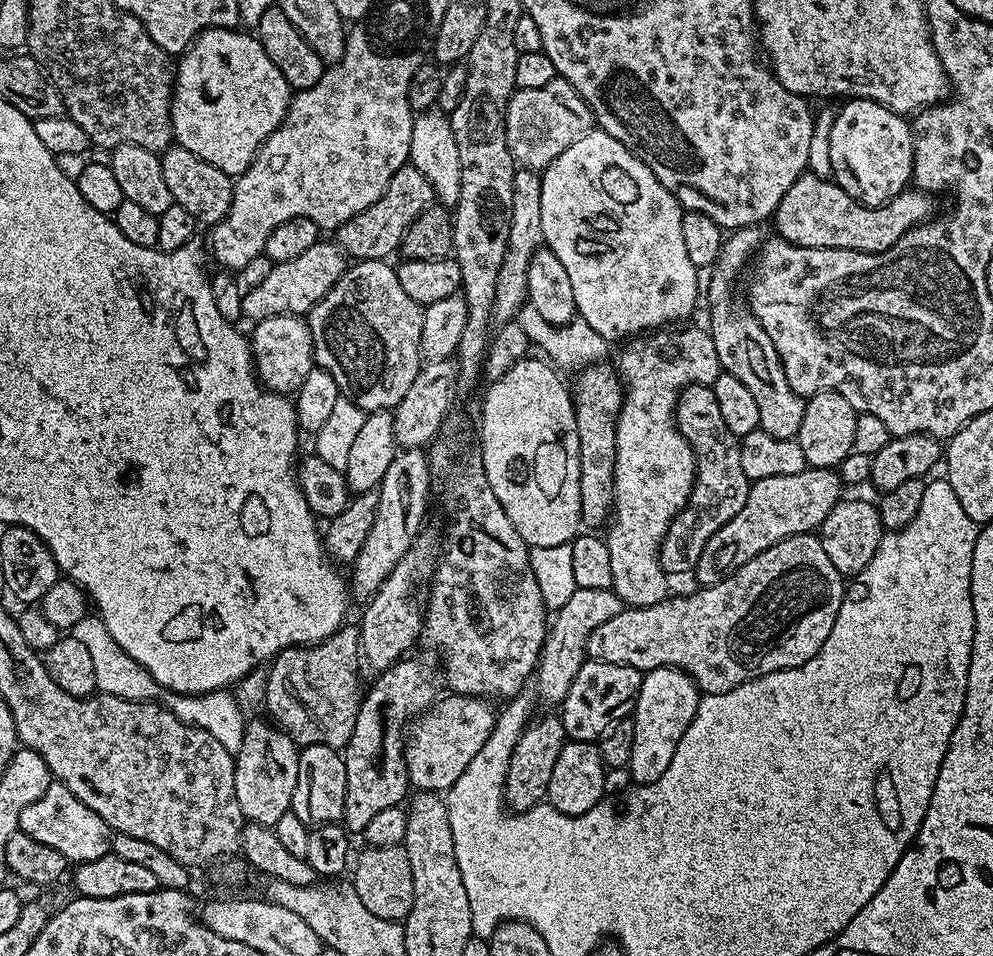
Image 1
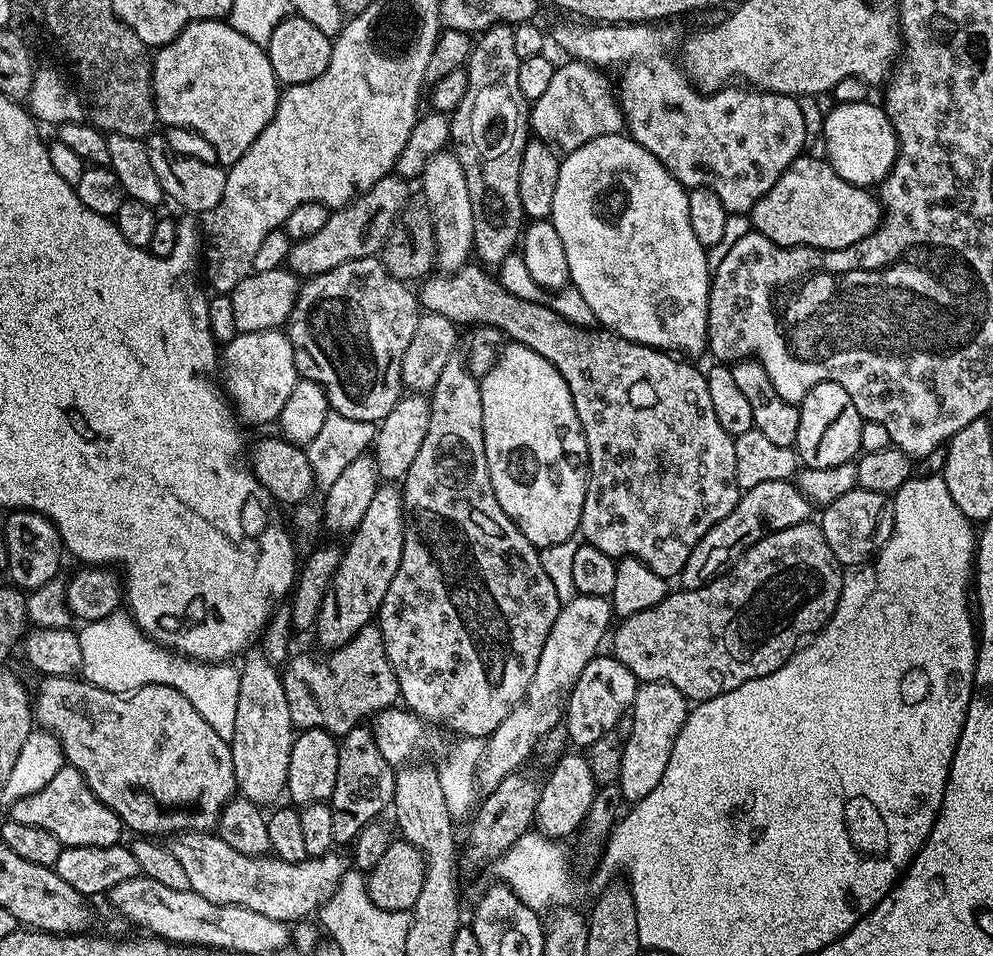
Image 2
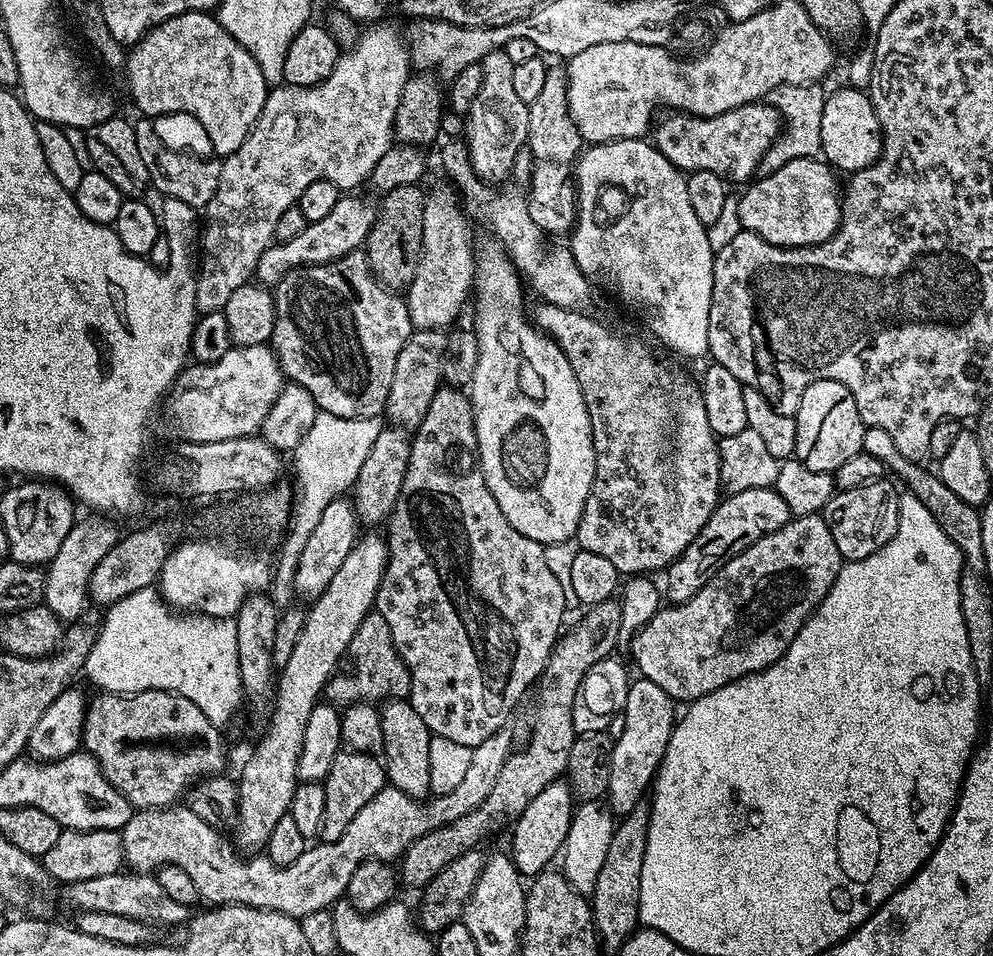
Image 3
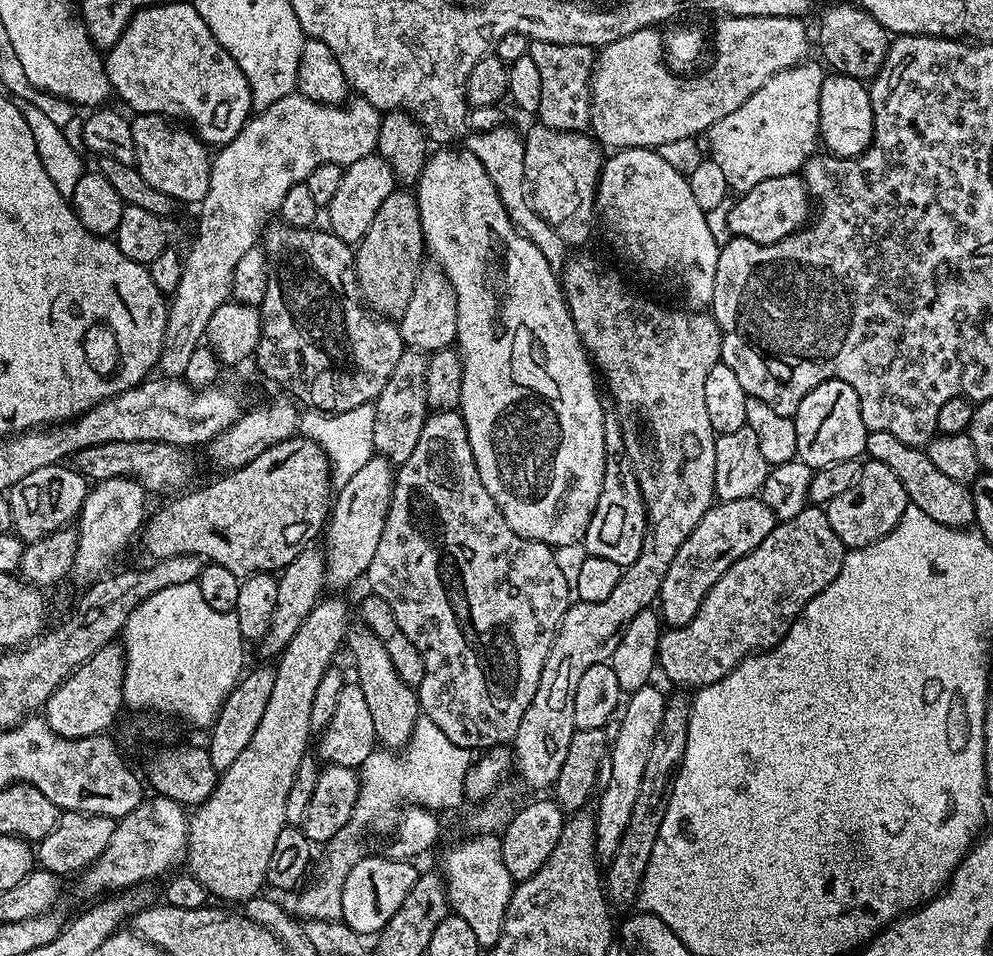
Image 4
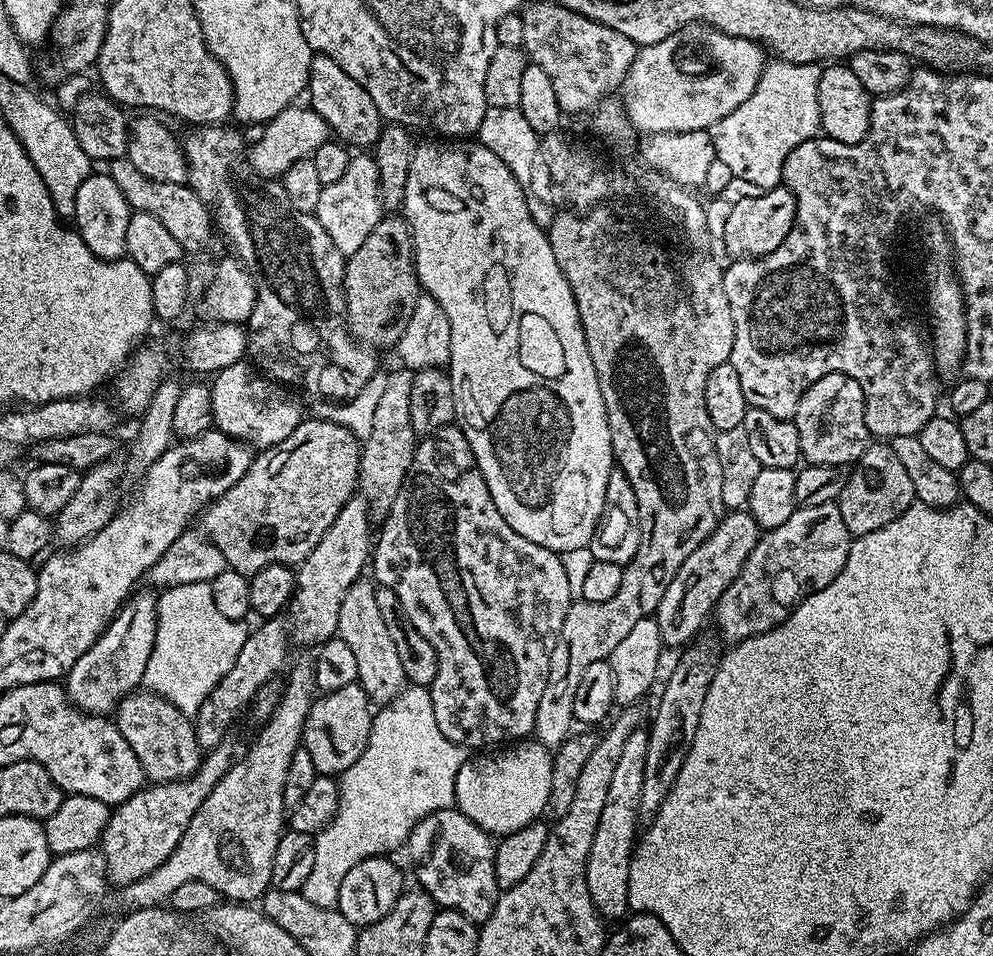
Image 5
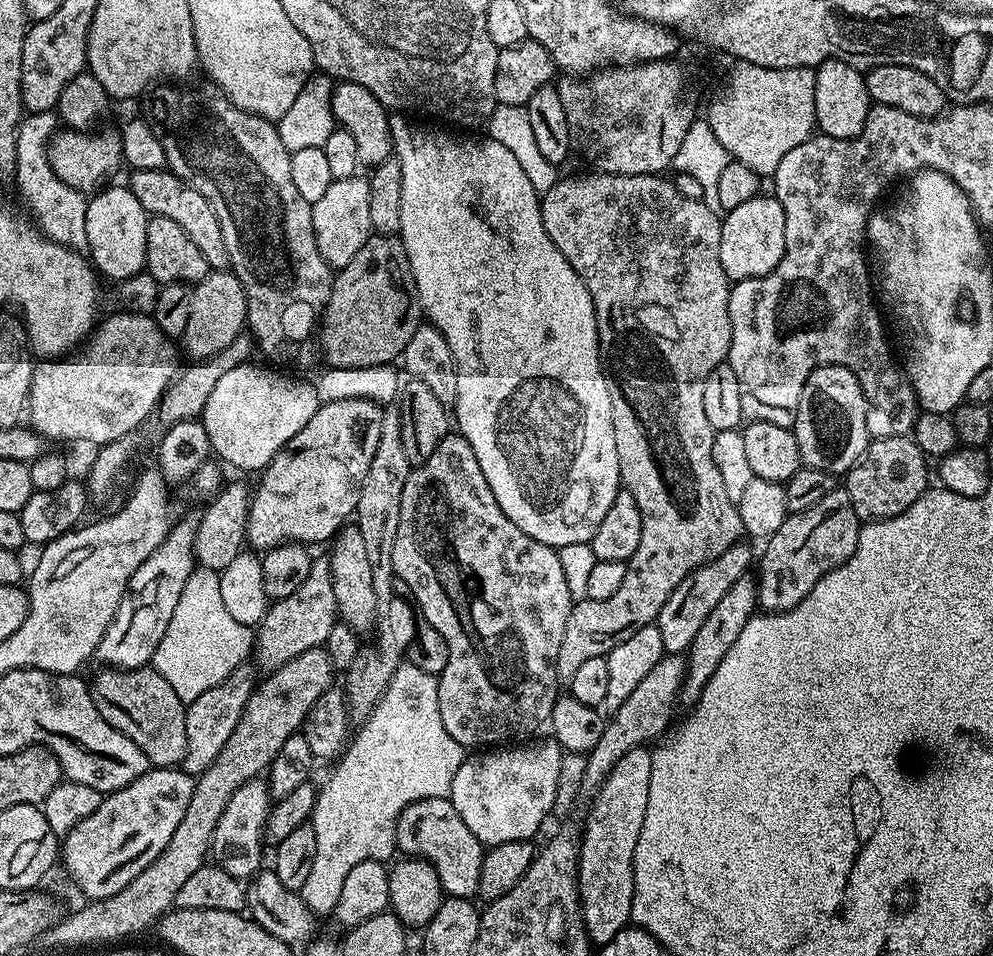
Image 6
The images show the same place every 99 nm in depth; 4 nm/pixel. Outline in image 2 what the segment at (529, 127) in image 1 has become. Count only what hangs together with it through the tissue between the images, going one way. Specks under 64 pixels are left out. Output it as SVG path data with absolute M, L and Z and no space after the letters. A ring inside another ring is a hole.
M569 59L568 64L560 64L557 67L554 78L550 78L550 86L542 93L542 98L531 101L530 104L530 128L535 139L543 140L546 144L555 146L561 153L572 152L578 146L590 142L599 136L617 135L625 127L624 114L620 111L614 88L608 85L608 80L601 69L585 64L583 60Z

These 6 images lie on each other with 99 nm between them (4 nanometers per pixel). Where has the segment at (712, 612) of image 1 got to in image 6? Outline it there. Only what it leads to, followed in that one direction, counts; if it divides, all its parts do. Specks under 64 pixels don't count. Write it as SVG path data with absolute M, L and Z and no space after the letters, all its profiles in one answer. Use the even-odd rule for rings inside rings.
M837 486L830 494L826 494L826 498L822 498L822 502L817 502L815 506L810 506L810 510L789 514L786 522L782 522L782 527L778 529L778 534L771 536L763 545L764 553L761 556L759 553L758 556L760 572L758 571L756 599L759 607L765 613L769 613L785 612L798 606L798 602L802 602L802 598L806 598L806 594L810 594L810 590L818 586L818 582L827 572L834 570L852 557L858 546L861 527L862 522L858 514L854 514L854 506L850 503L850 494L843 486Z

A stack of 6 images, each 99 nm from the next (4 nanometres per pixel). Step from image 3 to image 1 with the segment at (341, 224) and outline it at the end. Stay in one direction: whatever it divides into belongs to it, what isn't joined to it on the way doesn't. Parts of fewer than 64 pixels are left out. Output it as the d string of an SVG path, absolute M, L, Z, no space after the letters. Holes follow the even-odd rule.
M411 162L404 164L396 171L394 178L390 178L378 202L366 206L362 214L354 214L354 218L335 229L335 243L339 244L353 261L388 260L391 252L395 248L397 251L403 245L410 222L414 222L414 218L418 218L418 214L422 214L422 210L426 210L433 203L432 187L422 170L415 168Z

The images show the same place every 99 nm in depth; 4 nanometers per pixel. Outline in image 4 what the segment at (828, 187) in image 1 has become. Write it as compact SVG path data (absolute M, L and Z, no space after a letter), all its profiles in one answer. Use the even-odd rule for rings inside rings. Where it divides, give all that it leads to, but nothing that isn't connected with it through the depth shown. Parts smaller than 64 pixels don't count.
M796 174L782 178L766 178L766 182L758 182L758 186L743 193L737 200L740 201L732 209L727 209L729 233L732 236L750 238L750 242L773 244L785 240L810 220L808 187Z

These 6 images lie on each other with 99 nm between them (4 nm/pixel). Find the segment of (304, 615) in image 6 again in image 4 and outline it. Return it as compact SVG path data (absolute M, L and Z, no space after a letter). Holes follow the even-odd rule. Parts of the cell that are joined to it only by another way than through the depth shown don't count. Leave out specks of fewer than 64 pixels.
M373 454L370 462L366 462L366 466L362 466L362 470L358 470L358 474L354 474L354 478L350 478L350 482L335 493L326 531L322 536L326 551L324 579L329 589L348 588L359 576L361 579L367 573L386 526L393 483L393 465L386 457Z

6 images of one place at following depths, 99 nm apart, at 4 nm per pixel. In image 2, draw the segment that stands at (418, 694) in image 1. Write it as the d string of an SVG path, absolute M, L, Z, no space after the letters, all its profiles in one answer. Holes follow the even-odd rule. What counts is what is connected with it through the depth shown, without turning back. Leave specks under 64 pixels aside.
M361 726L350 730L339 737L338 743L338 782L334 782L330 803L334 814L334 838L336 844L342 846L351 845L358 833L367 824L373 823L384 807L387 809L391 805L397 769L382 758L372 737L371 727Z

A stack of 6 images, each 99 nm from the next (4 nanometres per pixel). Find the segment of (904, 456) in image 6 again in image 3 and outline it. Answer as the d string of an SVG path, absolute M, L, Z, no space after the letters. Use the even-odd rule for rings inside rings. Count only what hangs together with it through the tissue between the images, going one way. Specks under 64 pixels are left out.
M885 478L875 484L858 486L854 490L837 491L824 509L822 515L830 534L834 534L834 546L838 546L841 561L870 558L870 554L894 538L900 525L901 493L896 492L897 485L891 482L891 479Z

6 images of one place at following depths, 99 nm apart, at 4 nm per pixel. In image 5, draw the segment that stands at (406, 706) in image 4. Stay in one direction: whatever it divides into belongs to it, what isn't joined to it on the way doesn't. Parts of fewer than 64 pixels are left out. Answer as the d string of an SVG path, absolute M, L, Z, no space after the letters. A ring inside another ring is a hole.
M371 579L356 580L346 590L346 598L342 598L342 607L338 610L338 626L336 635L350 646L358 661L358 683L366 690L368 699L373 705L389 704L406 686L402 661L398 659L398 646L394 646L394 638L390 638L388 621L382 618L382 610L378 610L376 597L377 585Z

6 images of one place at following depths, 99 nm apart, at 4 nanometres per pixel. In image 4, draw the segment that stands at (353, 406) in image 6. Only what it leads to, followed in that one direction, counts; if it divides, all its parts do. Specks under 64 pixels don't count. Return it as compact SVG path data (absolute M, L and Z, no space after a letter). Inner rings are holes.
M297 434L291 440L270 446L244 468L217 476L220 477L213 484L193 492L185 491L175 497L177 500L169 508L160 508L147 517L142 537L144 548L153 561L171 556L198 556L222 565L238 578L251 576L253 572L276 574L294 562L304 548L315 545L325 531L334 499L334 485L328 455L318 442Z

